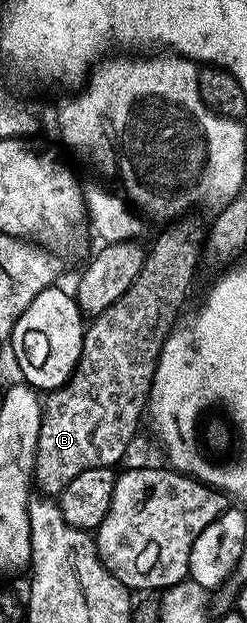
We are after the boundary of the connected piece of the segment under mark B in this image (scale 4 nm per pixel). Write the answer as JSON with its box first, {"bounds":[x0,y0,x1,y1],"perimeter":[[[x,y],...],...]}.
{"bounds":[33,216,205,496],"perimeter":[[[183,216],[170,224],[155,238],[151,250],[146,251],[141,272],[137,280],[113,303],[108,310],[94,315],[83,331],[83,347],[79,363],[60,390],[46,395],[41,420],[41,436],[37,440],[37,456],[33,471],[33,482],[44,495],[57,496],[85,468],[94,466],[118,467],[118,462],[127,454],[135,433],[139,430],[139,417],[144,417],[147,400],[151,392],[151,378],[155,374],[155,363],[163,348],[163,339],[176,325],[175,317],[191,290],[195,278],[195,265],[201,262],[201,251],[205,246],[205,226],[195,218]]]}

